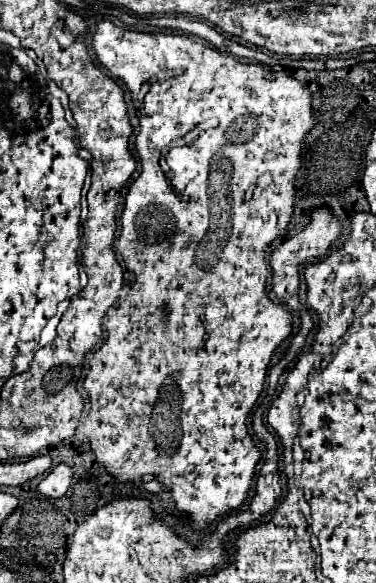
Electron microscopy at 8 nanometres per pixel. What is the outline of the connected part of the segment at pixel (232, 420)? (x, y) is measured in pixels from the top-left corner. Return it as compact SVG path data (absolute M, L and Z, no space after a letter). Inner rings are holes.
M98 22L96 32L92 34L92 50L98 58L98 62L116 78L120 78L136 102L136 116L140 120L140 132L136 136L136 152L142 164L140 176L130 184L124 212L120 218L120 238L118 238L118 254L126 262L126 266L134 272L136 282L126 294L126 300L118 304L114 314L104 320L106 340L104 344L92 354L88 362L88 374L80 380L82 388L88 392L90 410L84 418L84 432L90 440L90 448L96 454L96 462L106 468L106 472L120 484L134 484L144 492L154 494L162 502L162 510L168 512L170 506L170 494L176 502L176 508L180 512L194 514L194 530L208 528L216 518L240 508L244 504L244 498L252 486L256 464L260 462L262 454L260 448L254 444L252 436L246 428L246 418L256 404L262 388L264 378L270 368L270 360L276 352L276 348L292 334L292 316L280 304L274 304L268 298L266 292L266 260L264 250L280 236L286 234L290 218L294 214L294 202L296 202L296 174L300 168L300 150L304 146L304 140L308 132L314 128L314 116L312 116L312 92L304 88L294 76L288 76L286 72L270 72L264 70L258 64L244 64L236 56L222 54L210 46L204 46L202 42L190 40L186 34L164 34L164 32L136 32L136 30L124 30L114 26L112 22ZM162 148L166 148L166 164L168 164L168 178L174 190L178 190L182 196L186 196L186 206L182 212L162 212L162 166L160 156Z

